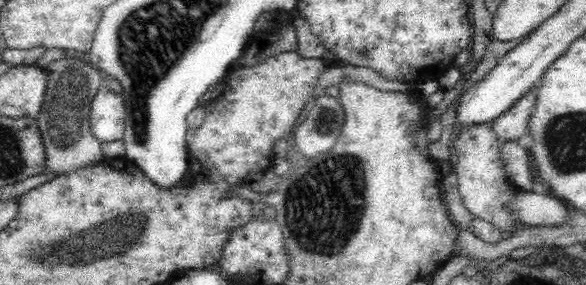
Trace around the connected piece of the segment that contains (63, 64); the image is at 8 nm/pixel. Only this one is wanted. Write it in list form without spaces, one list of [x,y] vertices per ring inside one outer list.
[[[70,54],[54,60],[45,68],[47,92],[44,104],[35,117],[47,157],[46,167],[40,174],[63,175],[107,160],[102,154],[100,141],[92,133],[89,118],[93,97],[100,90],[104,78],[91,63],[84,64],[72,56],[78,55]]]

